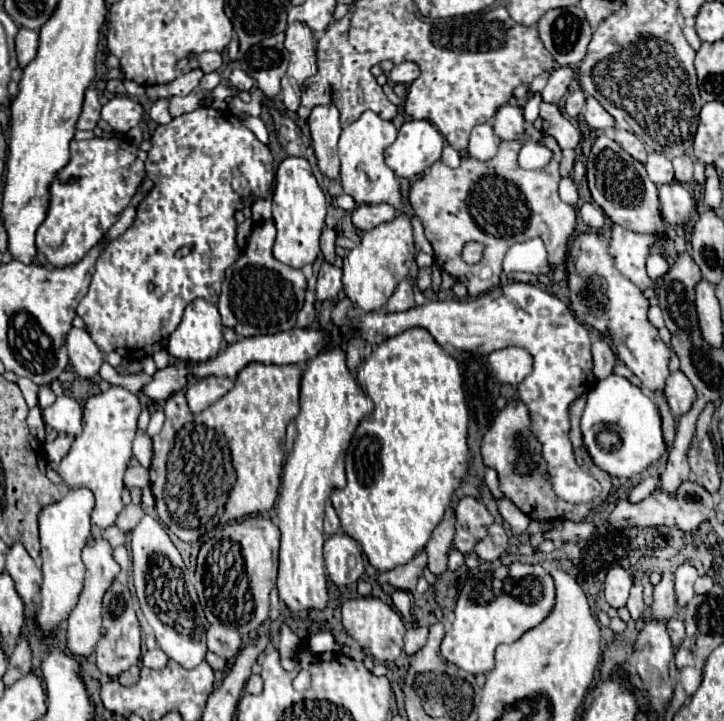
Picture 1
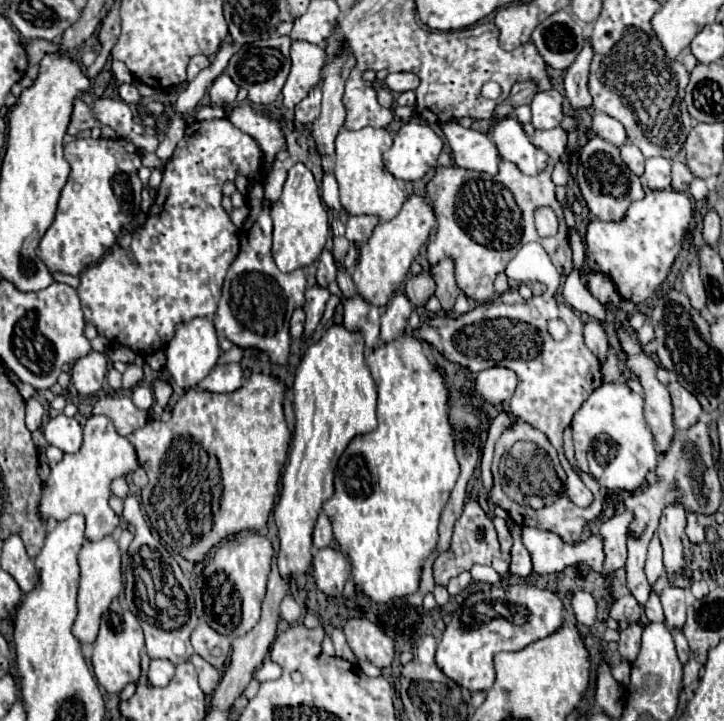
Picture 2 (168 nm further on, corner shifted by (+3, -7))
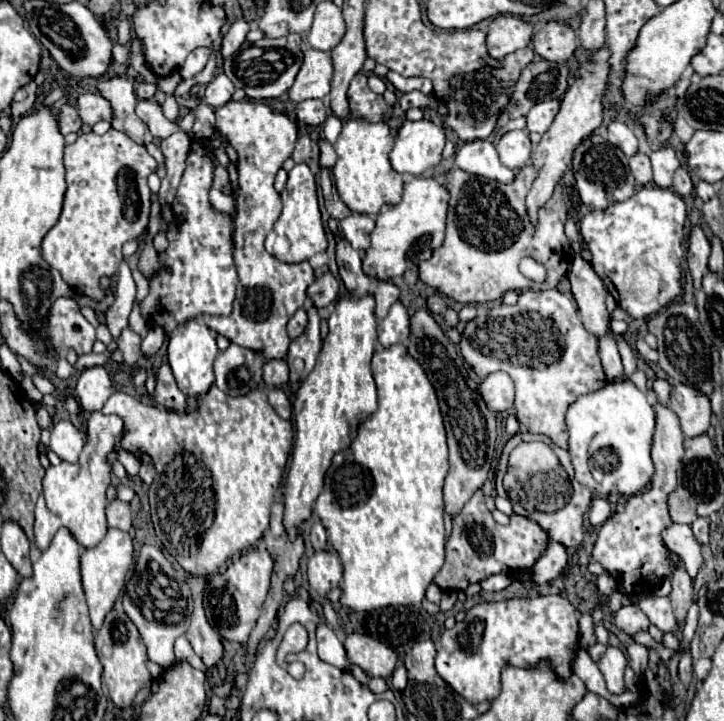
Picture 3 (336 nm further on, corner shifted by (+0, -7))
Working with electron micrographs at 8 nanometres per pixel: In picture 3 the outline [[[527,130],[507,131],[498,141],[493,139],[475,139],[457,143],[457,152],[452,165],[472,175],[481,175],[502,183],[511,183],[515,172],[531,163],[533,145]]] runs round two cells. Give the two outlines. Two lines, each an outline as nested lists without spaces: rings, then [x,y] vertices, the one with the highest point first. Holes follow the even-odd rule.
[[[515,129],[515,131],[507,131],[498,141],[495,141],[499,160],[513,172],[531,163],[534,146],[529,137],[527,130]]]
[[[475,139],[457,143],[452,165],[472,175],[481,175],[502,183],[511,183],[515,172],[499,160],[493,139]]]

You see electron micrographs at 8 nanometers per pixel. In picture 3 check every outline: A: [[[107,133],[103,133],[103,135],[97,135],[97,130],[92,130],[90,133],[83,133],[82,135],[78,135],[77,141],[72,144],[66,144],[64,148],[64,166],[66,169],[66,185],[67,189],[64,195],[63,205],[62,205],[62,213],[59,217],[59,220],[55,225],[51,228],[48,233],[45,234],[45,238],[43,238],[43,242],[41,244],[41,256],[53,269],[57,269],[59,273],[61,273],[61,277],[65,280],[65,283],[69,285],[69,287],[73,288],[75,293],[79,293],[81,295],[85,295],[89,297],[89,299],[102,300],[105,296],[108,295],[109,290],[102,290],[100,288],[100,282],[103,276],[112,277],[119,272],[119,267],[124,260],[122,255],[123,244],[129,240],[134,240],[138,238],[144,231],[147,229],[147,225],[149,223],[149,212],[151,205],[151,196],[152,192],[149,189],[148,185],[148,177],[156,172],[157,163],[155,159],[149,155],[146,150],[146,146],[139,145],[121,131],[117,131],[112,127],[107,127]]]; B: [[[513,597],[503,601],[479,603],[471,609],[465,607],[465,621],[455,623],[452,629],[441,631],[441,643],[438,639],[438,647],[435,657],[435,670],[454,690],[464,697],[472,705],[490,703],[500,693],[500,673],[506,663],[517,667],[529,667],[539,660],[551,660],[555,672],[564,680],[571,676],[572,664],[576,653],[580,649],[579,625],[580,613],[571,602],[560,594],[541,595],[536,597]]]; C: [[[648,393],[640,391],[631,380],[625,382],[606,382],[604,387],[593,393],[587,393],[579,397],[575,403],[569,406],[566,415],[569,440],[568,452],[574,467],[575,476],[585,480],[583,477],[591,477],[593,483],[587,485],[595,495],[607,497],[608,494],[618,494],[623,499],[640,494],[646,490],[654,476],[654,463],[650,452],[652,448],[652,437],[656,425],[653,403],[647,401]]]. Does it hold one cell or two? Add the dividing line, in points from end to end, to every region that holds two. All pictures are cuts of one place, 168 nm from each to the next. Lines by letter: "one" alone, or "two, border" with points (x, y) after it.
A: one
B: one
C: one

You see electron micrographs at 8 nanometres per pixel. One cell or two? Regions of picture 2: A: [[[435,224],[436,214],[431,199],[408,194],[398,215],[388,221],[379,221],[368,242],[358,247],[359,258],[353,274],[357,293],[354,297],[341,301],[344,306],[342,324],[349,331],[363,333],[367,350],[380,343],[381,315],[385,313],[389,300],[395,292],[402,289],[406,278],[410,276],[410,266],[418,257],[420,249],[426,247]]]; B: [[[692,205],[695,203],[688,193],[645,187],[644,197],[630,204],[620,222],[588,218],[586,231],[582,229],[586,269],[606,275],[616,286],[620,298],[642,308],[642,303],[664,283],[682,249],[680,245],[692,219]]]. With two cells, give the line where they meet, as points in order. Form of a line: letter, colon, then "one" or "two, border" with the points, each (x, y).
A: two, border (357, 293), (373, 304), (385, 307)
B: one

